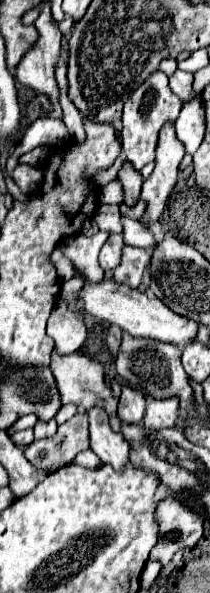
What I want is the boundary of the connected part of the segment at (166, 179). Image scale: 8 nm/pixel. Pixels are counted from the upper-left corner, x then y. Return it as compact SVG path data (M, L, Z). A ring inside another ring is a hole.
M167 126L159 136L157 160L155 160L157 166L153 174L143 182L141 198L147 202L145 216L149 218L149 220L141 220L145 226L149 226L149 222L157 222L161 212L165 210L167 198L173 192L173 186L179 176L179 162L183 154L185 150L183 150L183 144L175 136L175 128Z

